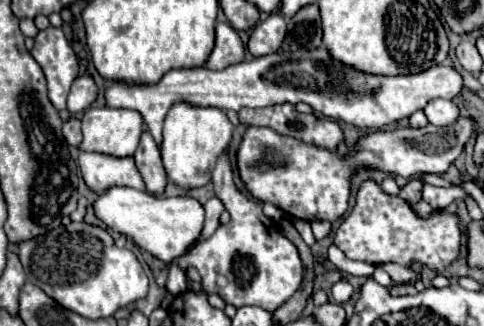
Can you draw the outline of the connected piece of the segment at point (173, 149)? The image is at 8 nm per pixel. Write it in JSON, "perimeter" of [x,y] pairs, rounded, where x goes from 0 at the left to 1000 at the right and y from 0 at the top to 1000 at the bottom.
{"perimeter":[[[364,313],[339,374],[339,436],[335,436],[335,497],[347,534],[347,552],[376,577],[413,577],[434,558],[434,521],[446,503],[446,485],[467,460],[479,423],[483,387],[455,331],[438,325],[397,325],[384,313]]]}

